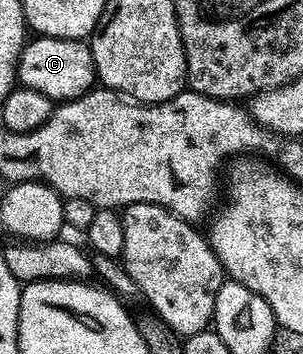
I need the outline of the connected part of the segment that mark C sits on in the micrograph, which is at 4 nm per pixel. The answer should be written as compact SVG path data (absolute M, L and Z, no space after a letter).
M46 35L33 37L17 58L16 82L30 87L54 101L77 99L95 87L93 58L88 42L79 39L52 39Z

